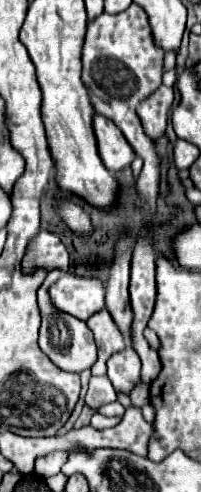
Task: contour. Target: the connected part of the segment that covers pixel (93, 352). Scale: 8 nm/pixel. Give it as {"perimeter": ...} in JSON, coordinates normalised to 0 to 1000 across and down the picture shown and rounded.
{"perimeter":[[[264,545],[234,557],[214,581],[184,593],[184,602],[194,602],[194,626],[204,626],[204,646],[214,646],[204,675],[194,675],[194,707],[303,752],[363,756],[363,760],[403,760],[413,752],[443,752],[473,740],[473,732],[483,732],[483,703],[473,703],[473,691],[463,691],[463,679],[453,679],[443,663],[413,650],[383,650],[383,646],[363,646],[343,638],[264,630],[264,622],[254,622],[254,614],[234,606],[234,581],[254,581],[284,565],[303,565],[303,557],[318,557],[303,545]]]}

